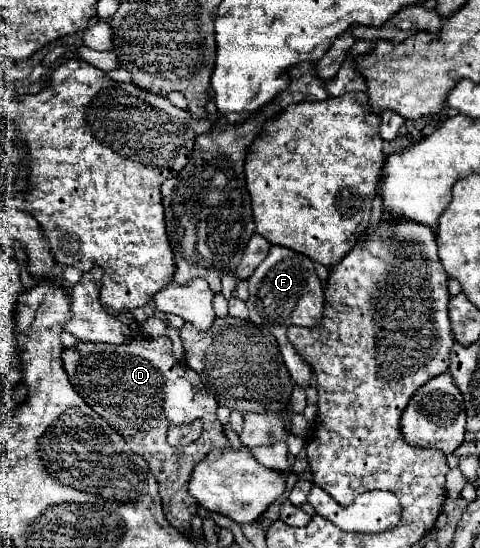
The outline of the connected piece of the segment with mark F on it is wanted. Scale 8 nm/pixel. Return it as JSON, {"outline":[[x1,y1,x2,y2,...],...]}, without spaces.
{"outline":[[273,245,267,259,255,269,255,273,247,279,249,281,249,319,257,325,263,325,271,329,271,333,277,339,279,351,283,355,283,361,301,387,311,385,311,369,309,365,297,355,295,347,287,339,287,329,291,325,301,327,317,327,323,317,323,285,321,279,315,273,313,261,301,253,295,253,293,249,285,249,279,245]]}

